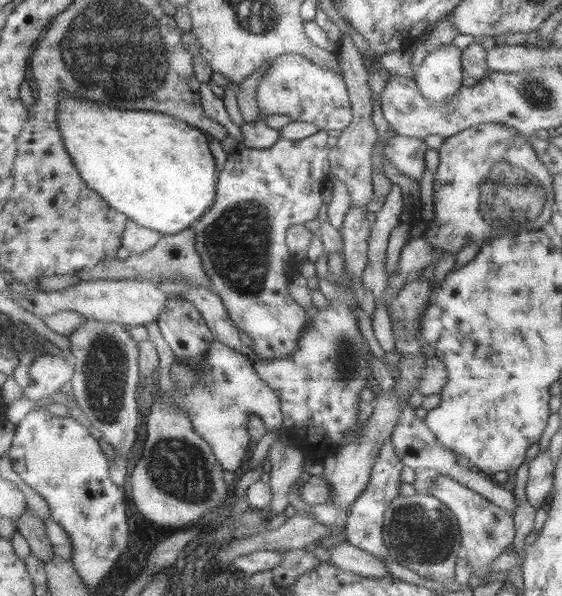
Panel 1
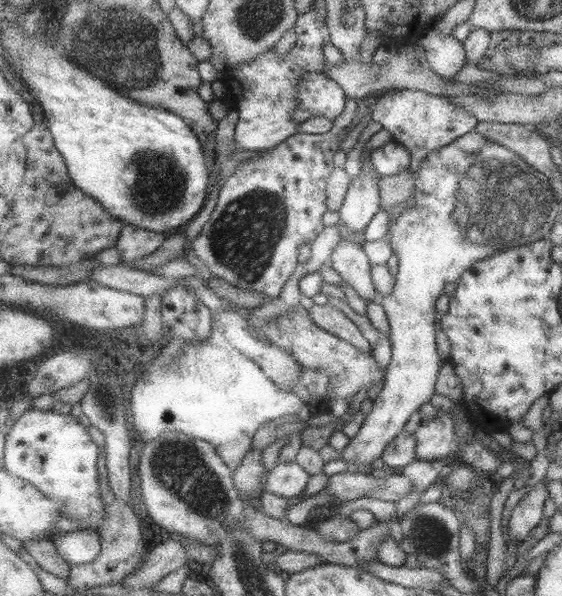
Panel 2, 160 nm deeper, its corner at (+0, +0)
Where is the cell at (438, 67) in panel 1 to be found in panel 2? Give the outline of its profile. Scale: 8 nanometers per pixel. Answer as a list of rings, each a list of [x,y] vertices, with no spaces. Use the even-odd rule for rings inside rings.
[[[432,29],[424,36],[419,37],[419,42],[426,51],[429,68],[441,76],[444,81],[451,80],[469,62],[464,42],[457,40],[455,36],[438,34]]]

